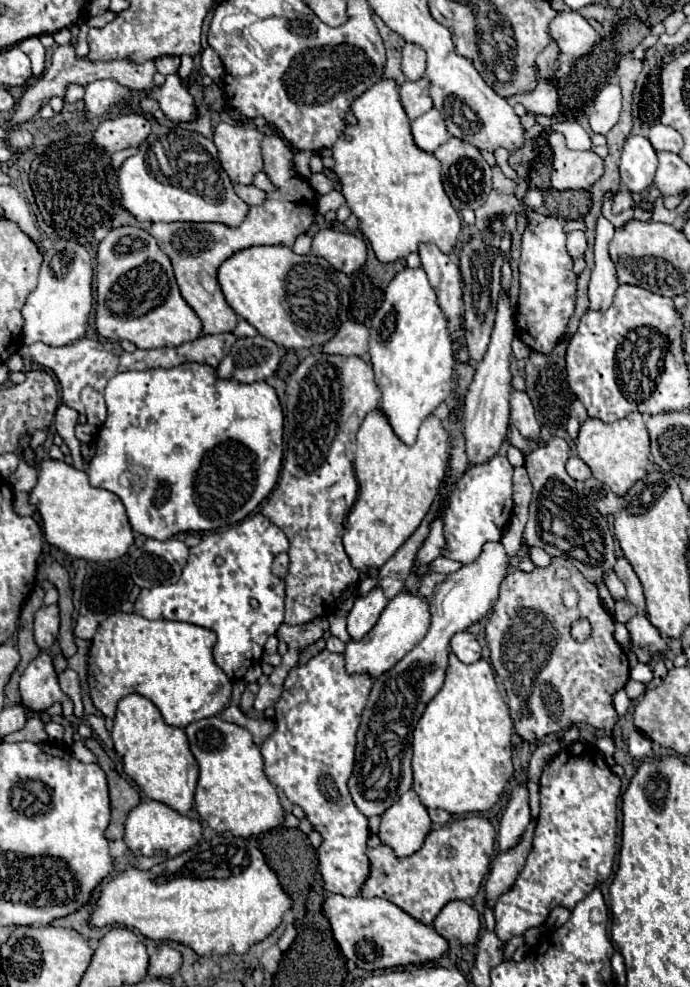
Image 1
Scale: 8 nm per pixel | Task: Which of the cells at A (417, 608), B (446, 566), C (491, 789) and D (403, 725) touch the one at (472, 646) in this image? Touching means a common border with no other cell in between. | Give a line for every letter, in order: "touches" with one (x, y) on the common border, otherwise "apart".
A: apart
B: apart
C: touches (463, 661)
D: touches (451, 638)

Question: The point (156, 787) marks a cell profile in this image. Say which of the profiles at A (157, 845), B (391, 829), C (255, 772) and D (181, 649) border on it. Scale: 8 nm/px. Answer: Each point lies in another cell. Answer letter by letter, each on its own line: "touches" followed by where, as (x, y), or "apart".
A: touches (167, 805)
B: apart
C: touches (197, 765)
D: touches (151, 703)

